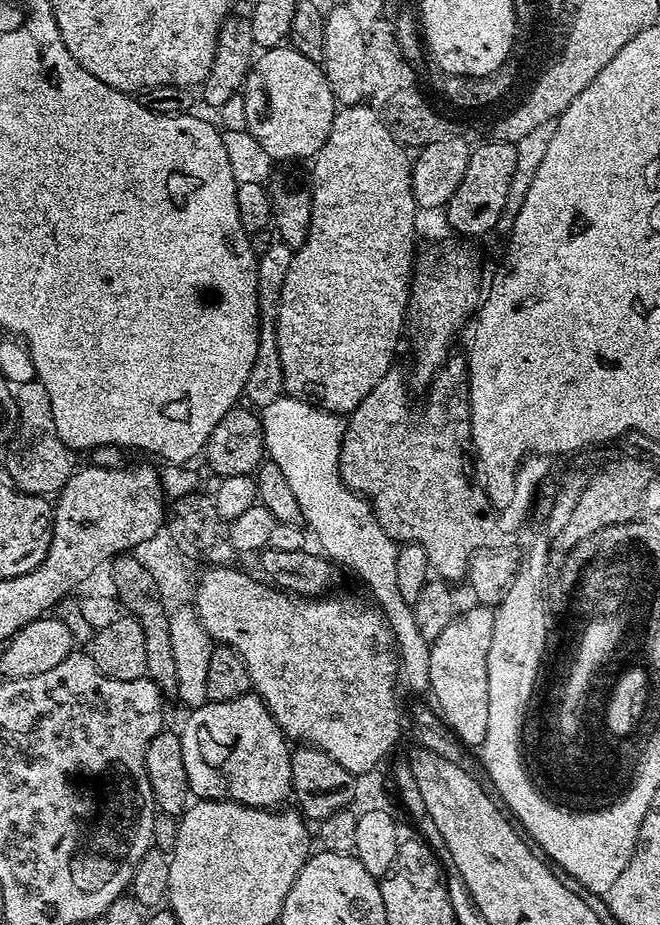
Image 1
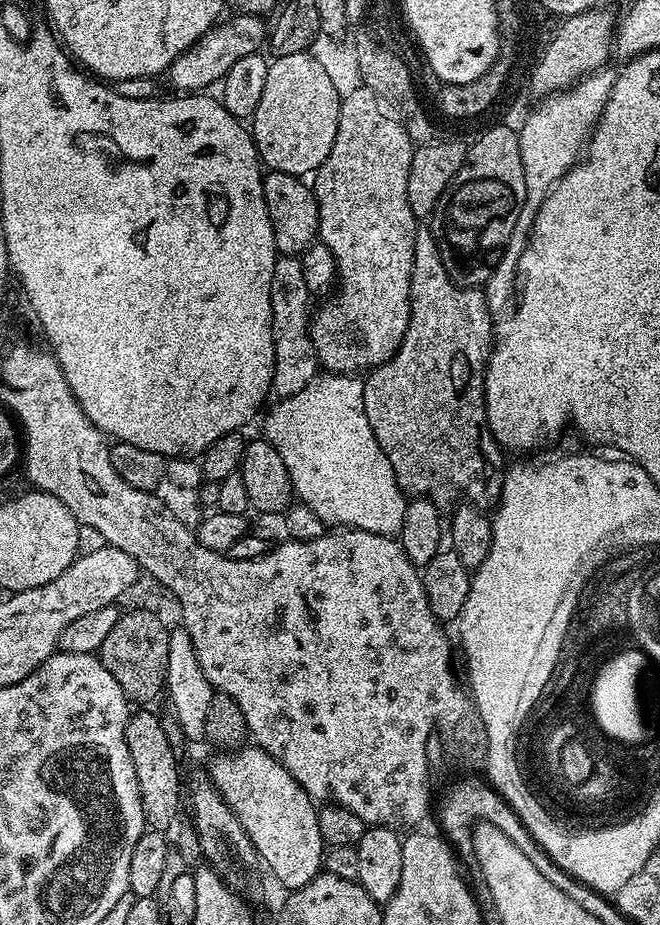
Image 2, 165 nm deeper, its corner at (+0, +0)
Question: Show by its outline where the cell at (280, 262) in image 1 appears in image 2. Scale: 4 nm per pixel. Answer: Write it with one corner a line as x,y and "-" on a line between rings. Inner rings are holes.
277,255
274,262
274,278
270,286
270,306
272,307
272,333
274,334
274,378
272,392
277,397
298,394
317,376
320,359
316,357
316,347
312,335
308,333
310,293
306,274
302,274
300,256

